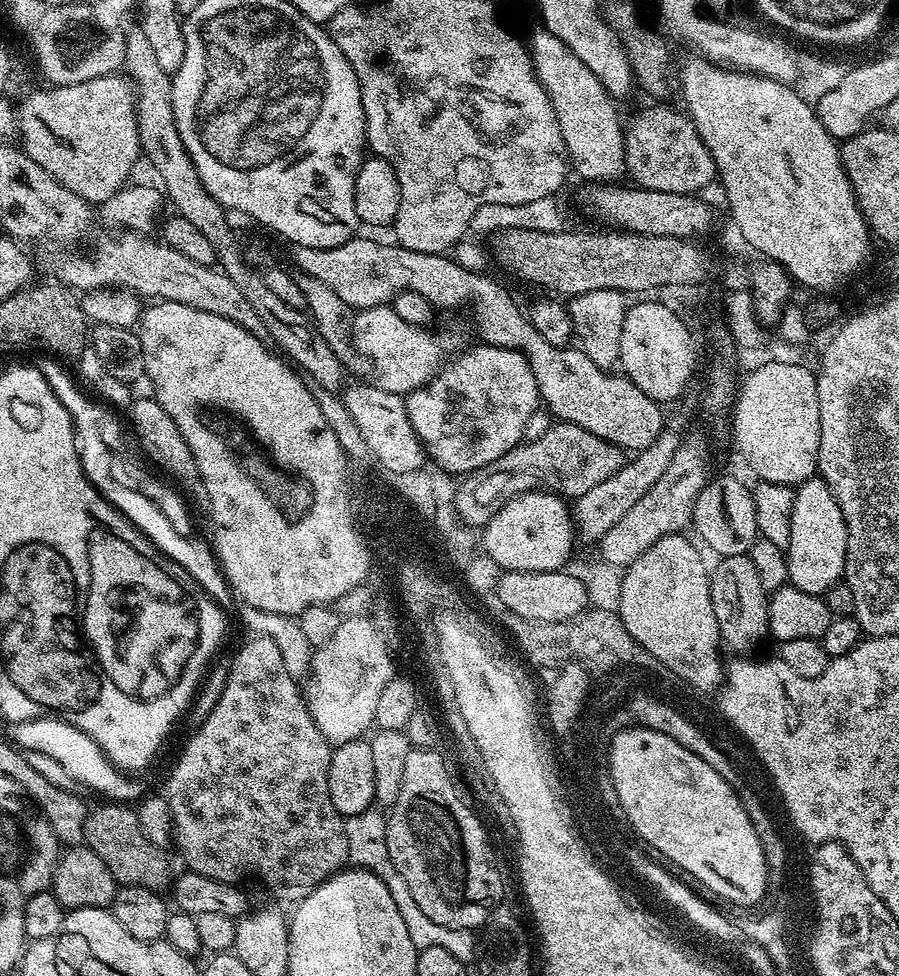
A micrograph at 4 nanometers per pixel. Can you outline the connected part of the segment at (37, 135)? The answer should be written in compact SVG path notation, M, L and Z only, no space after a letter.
M113 74L111 76L90 78L81 84L52 86L47 90L49 92L32 92L21 102L20 108L18 104L18 136L20 132L21 138L24 139L24 141L22 141L24 152L30 158L34 158L34 162L38 162L38 166L42 166L42 170L46 170L50 173L66 190L78 194L86 203L93 206L105 204L111 196L129 183L130 177L128 177L128 175L131 174L132 167L136 164L136 159L141 159L142 156L140 135L138 134L138 122L136 121L136 89L133 88L132 81L123 75Z

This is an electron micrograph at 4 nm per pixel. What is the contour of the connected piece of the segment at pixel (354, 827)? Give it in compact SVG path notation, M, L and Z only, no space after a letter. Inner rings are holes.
M369 810L362 814L344 817L346 830L346 846L348 847L348 864L360 870L367 870L382 878L386 890L390 890L390 898L394 898L394 906L398 906L398 914L402 914L402 922L406 922L406 930L410 930L410 942L414 942L416 949L426 948L430 943L428 931L430 925L426 914L414 902L410 890L406 890L406 882L402 882L402 874L394 870L394 862L390 858L390 850L386 850L386 826L388 825L385 813L380 810Z

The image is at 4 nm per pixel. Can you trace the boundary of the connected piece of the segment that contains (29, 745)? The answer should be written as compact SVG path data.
M44 717L41 720L8 724L6 730L8 730L7 739L18 748L44 753L44 755L52 757L70 773L70 776L84 783L89 791L94 790L104 795L101 797L109 801L128 804L143 799L149 791L148 784L142 779L142 776L131 776L116 768L96 742L73 724L66 723L64 720Z

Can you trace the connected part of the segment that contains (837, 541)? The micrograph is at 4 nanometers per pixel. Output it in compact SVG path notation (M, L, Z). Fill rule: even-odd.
M819 478L805 480L795 489L794 510L790 514L790 542L788 554L788 584L823 597L836 584L841 583L846 566L848 531L842 518L838 498L828 483Z

